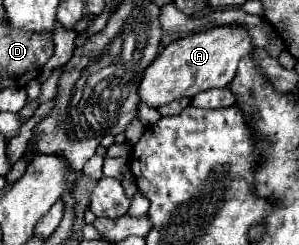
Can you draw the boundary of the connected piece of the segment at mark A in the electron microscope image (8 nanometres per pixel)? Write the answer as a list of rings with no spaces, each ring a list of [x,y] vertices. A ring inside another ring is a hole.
[[[241,25],[231,27],[209,27],[191,33],[183,39],[169,43],[155,61],[145,69],[143,81],[139,85],[139,97],[149,107],[167,105],[181,97],[193,97],[199,91],[213,87],[227,87],[237,73],[237,65],[253,51],[251,35]]]

